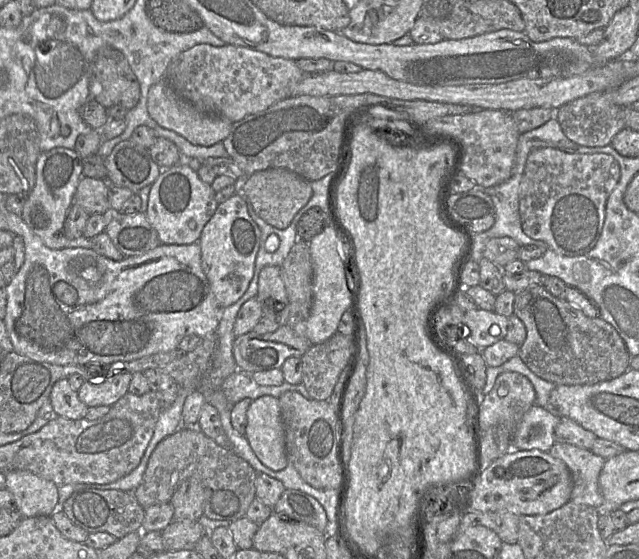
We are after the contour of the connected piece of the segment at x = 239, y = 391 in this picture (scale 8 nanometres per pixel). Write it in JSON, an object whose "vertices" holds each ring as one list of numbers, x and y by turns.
{"vertices":[[237,370,224,379,222,391,231,405,236,404,245,398,252,401,261,396,273,396,279,398,281,394,287,391,295,391,308,400,312,399,302,383,289,384,283,382,279,386,262,386,258,385,253,380,251,374,246,374,240,370]]}

